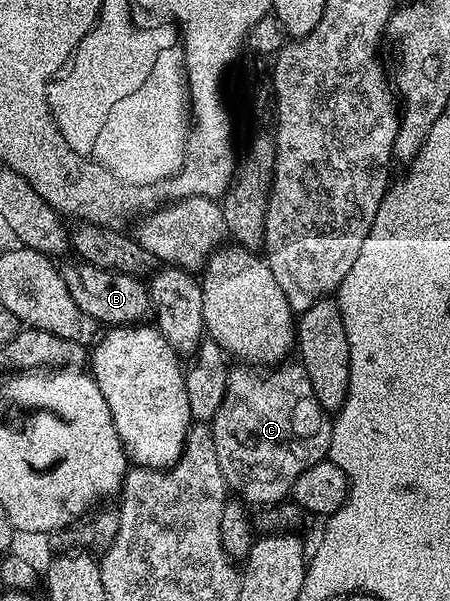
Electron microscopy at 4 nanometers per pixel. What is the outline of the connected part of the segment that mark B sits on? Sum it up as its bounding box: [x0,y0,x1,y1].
[62,262,151,326]

